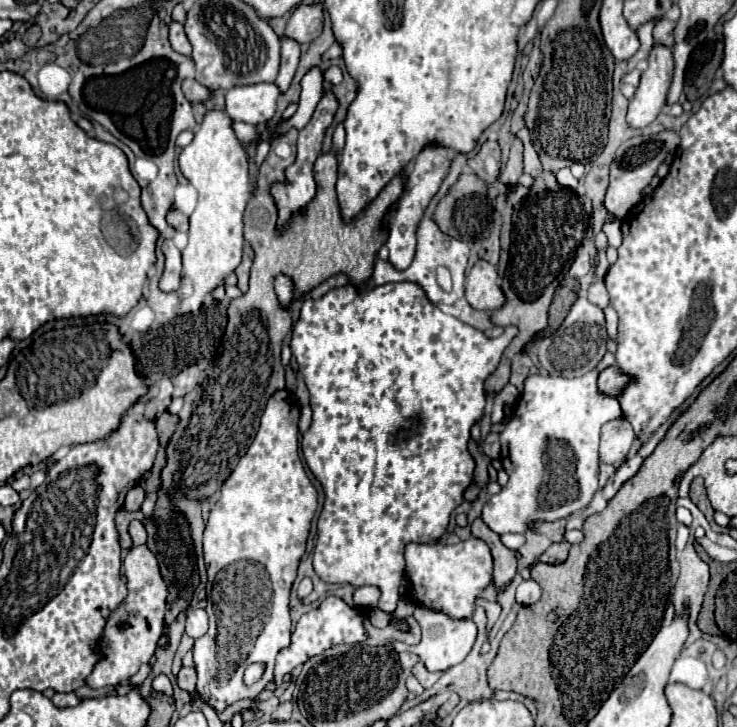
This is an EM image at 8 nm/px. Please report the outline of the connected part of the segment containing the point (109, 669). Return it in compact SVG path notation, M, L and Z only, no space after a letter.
M137 545L129 549L127 557L123 559L123 567L129 593L127 599L111 613L111 619L107 621L101 647L105 657L95 665L91 679L87 679L87 685L93 689L127 683L143 663L151 661L165 627L165 599L169 591L161 577L155 555L149 551L147 545Z

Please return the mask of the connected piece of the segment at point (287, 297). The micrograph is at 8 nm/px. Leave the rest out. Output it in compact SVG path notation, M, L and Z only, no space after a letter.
M279 275L277 281L275 281L275 291L279 295L279 301L283 307L289 307L291 303L291 297L293 297L293 285L291 285L291 279L287 279L285 275Z

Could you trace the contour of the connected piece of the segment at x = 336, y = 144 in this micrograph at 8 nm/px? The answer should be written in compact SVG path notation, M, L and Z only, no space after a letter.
M343 122L339 123L334 131L332 139L332 151L339 155L345 144L345 130L343 127Z

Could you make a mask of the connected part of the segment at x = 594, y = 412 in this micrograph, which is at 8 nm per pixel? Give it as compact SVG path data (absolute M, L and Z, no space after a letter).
M607 353L603 357L603 363L587 375L575 379L533 375L525 381L525 391L513 409L511 421L501 431L501 463L509 475L509 483L501 489L501 493L489 497L481 513L483 523L491 531L495 531L497 535L525 533L533 523L563 519L589 505L589 501L597 491L597 481L599 481L599 457L597 457L599 429L607 421L621 417L619 401L599 395L597 391L599 371L611 365L613 361L615 357Z

